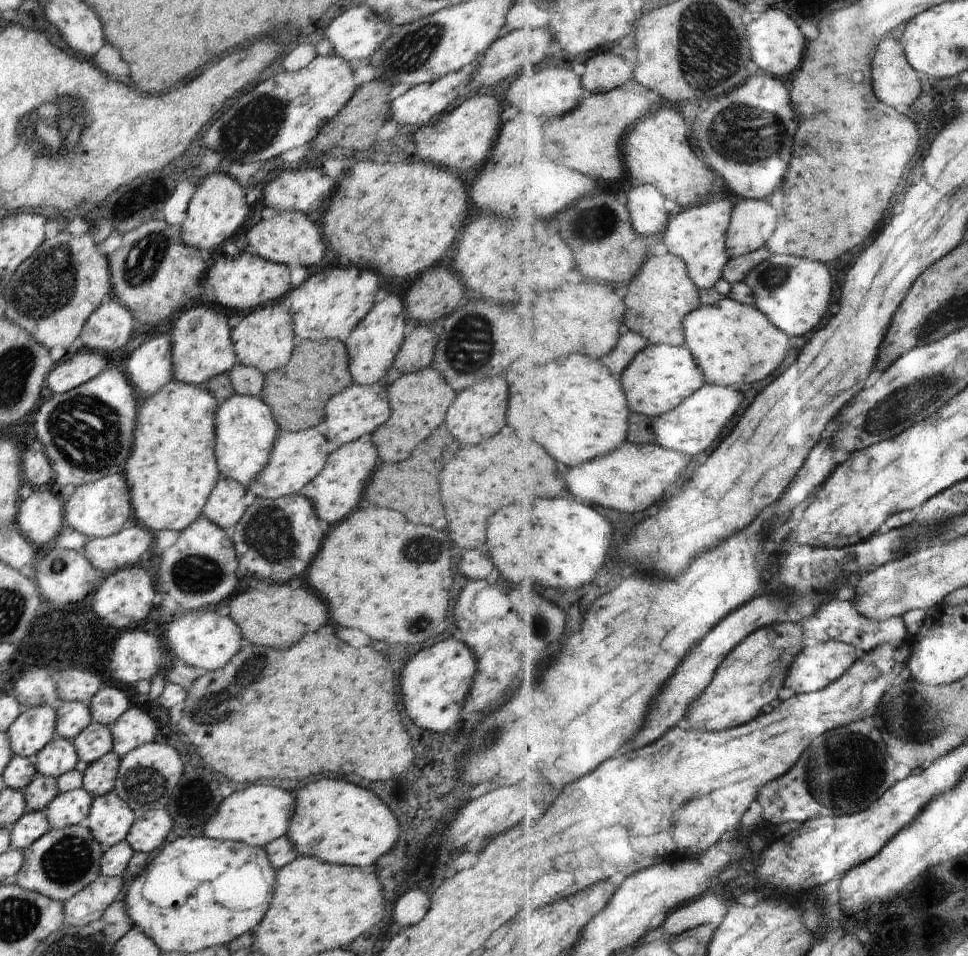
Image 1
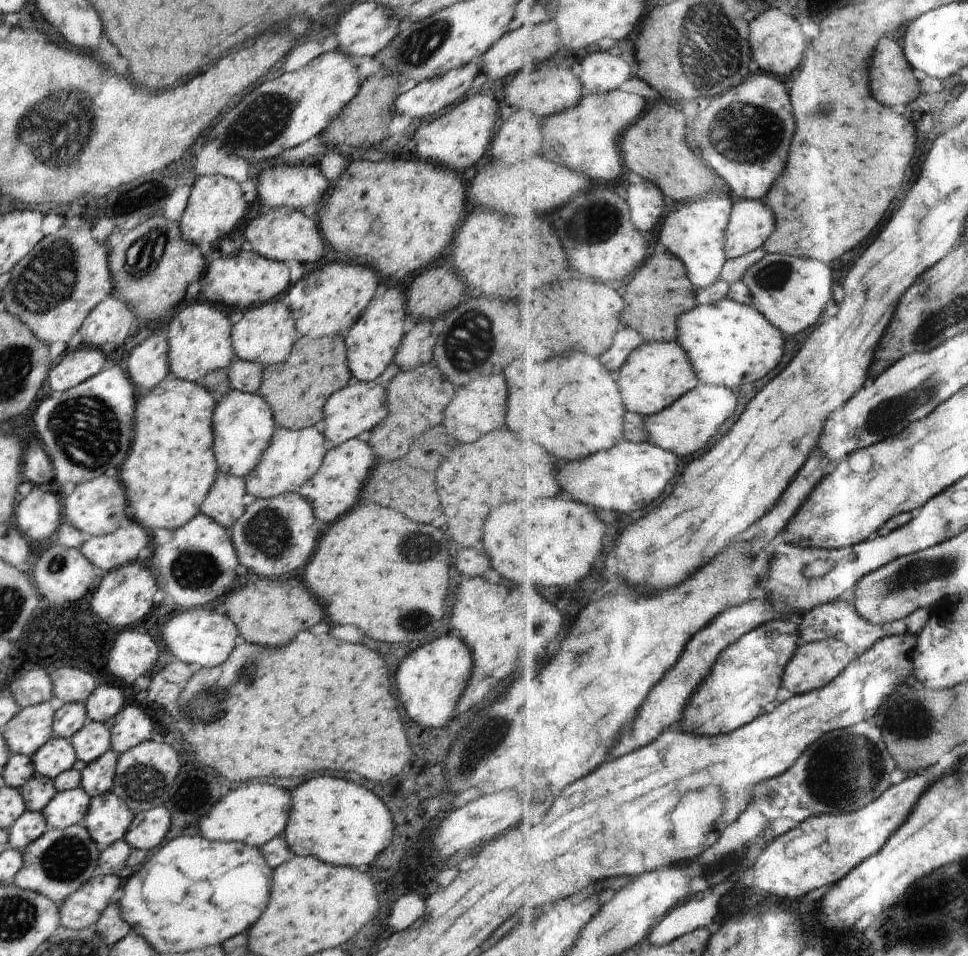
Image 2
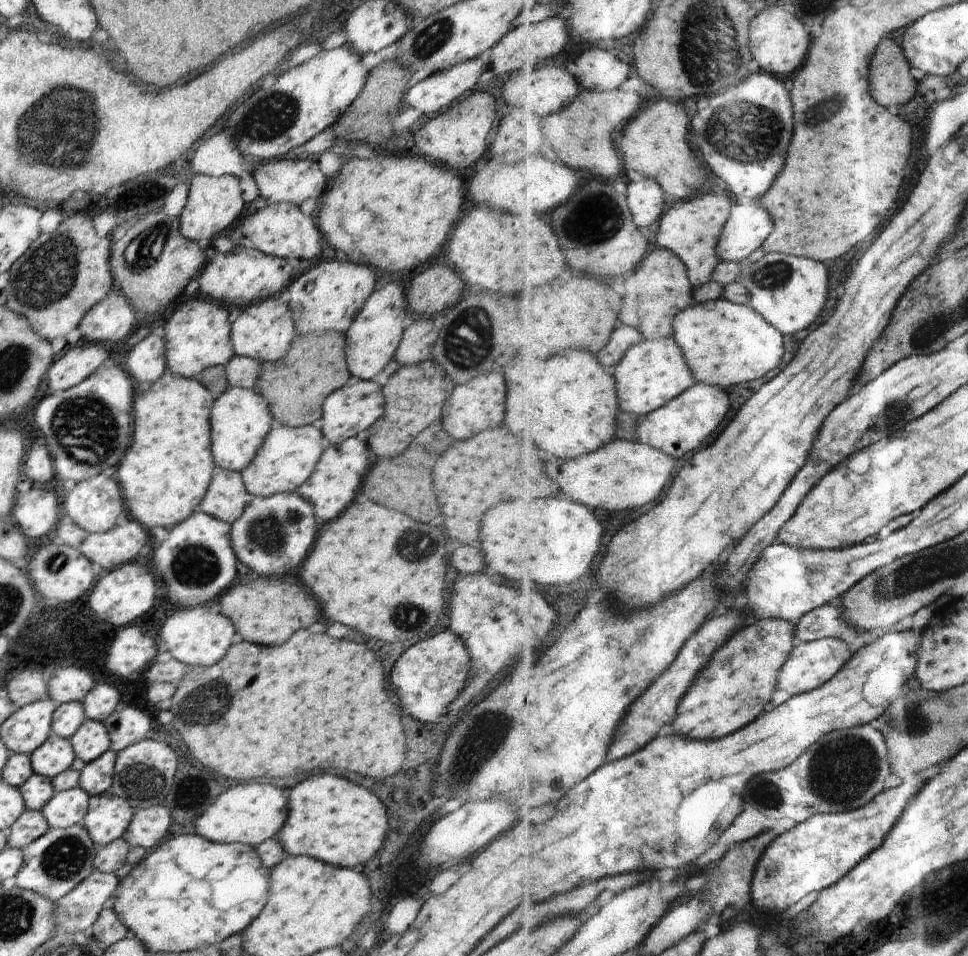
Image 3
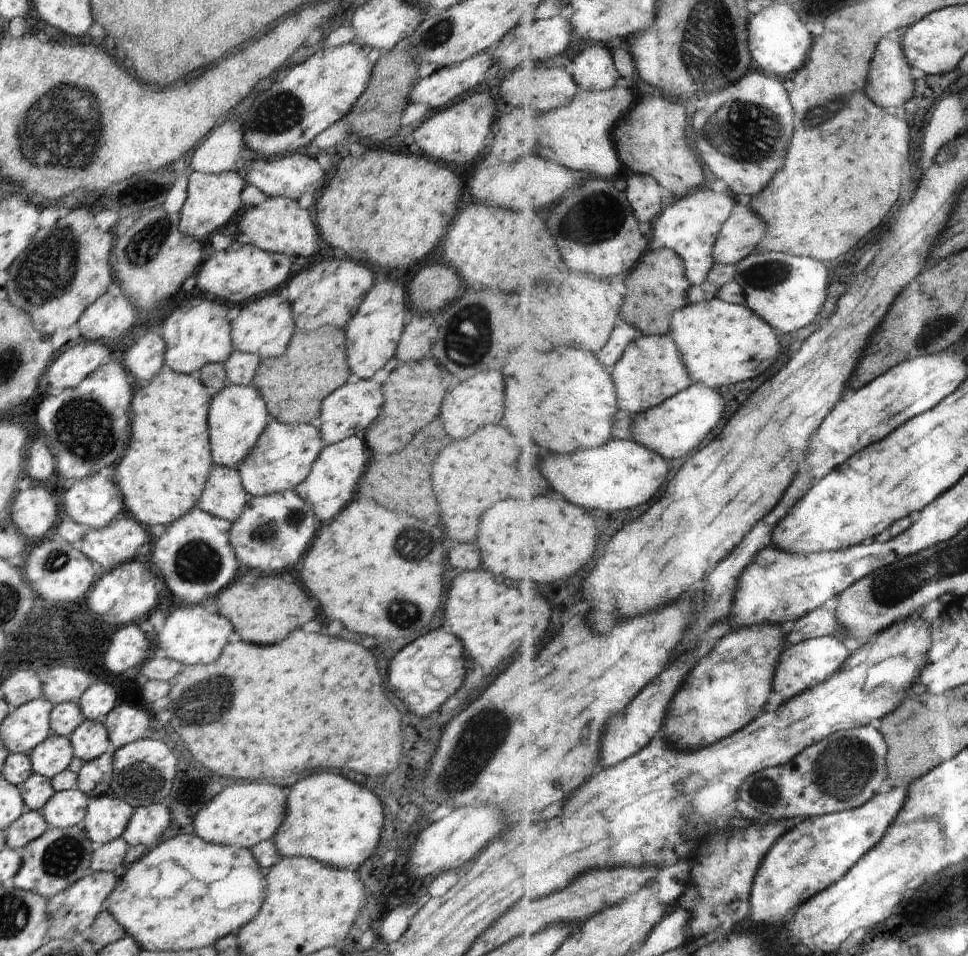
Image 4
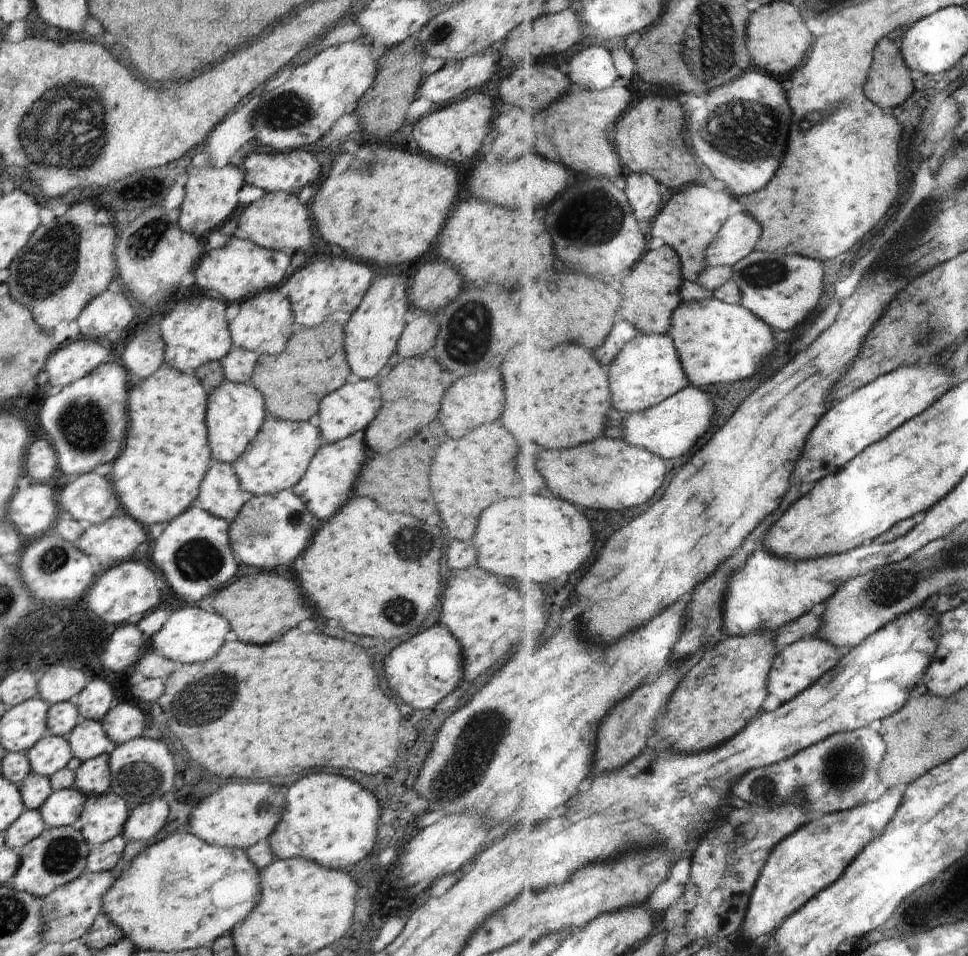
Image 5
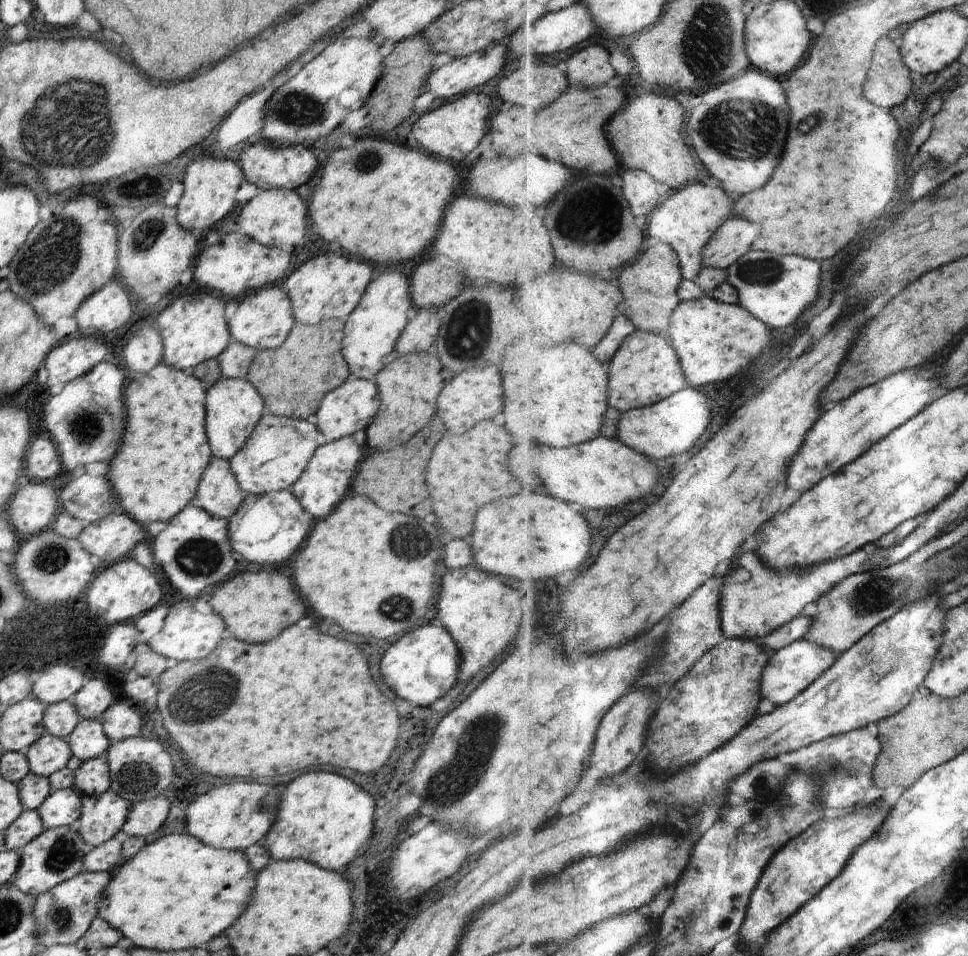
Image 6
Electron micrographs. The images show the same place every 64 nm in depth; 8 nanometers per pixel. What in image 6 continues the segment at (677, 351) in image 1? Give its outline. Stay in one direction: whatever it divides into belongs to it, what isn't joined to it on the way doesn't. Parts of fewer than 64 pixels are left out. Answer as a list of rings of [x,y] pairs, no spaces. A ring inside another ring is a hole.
[[[640,329],[628,337],[628,342],[616,354],[610,368],[610,378],[612,378],[612,398],[608,398],[612,400],[610,406],[622,413],[659,404],[672,394],[680,392],[682,388],[686,388],[689,383],[684,376],[684,369],[672,339],[667,335]]]

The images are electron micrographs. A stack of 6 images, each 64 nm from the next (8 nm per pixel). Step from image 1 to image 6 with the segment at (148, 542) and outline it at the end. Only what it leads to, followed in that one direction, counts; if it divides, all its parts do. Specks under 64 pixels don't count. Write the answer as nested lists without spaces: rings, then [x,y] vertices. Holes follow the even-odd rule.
[[[110,513],[98,522],[85,523],[77,536],[82,548],[96,554],[103,567],[129,556],[136,544],[144,542],[144,528],[127,513]]]

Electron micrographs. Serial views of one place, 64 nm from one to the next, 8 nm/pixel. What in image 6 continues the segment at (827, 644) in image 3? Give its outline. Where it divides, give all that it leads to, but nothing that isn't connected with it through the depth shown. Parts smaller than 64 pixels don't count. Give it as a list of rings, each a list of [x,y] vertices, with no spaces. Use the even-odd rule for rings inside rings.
[[[804,638],[793,642],[787,648],[779,650],[771,656],[770,665],[767,666],[763,678],[763,698],[775,702],[777,706],[787,705],[799,694],[814,685],[838,660],[839,657],[834,654],[834,650],[824,648],[820,644],[816,644],[816,642],[810,642]]]

